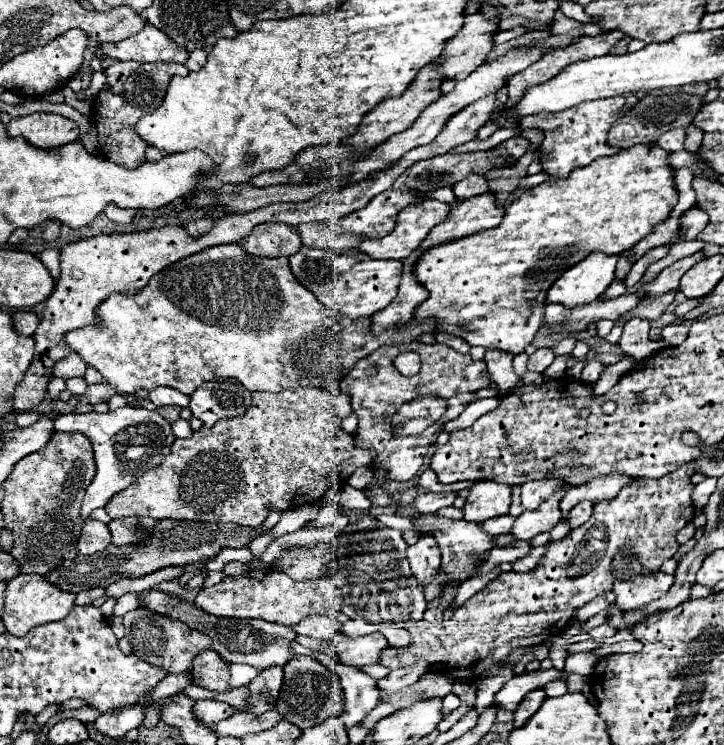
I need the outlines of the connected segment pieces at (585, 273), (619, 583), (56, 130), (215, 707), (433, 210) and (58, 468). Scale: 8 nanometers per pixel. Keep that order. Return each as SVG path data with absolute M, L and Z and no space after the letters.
M593 252L567 272L551 286L547 302L575 308L597 300L613 282L617 256L605 252Z
M625 550L613 560L613 578L615 578L613 592L617 596L615 604L623 612L643 608L645 604L661 598L673 586L675 580L673 574L665 572L643 576L641 564L629 558Z
M35 112L29 116L13 118L7 124L9 136L21 136L29 140L37 148L57 148L69 142L75 142L79 138L79 126L59 114L47 114L47 112Z
M197 700L195 708L193 708L195 716L207 724L207 726L215 726L217 722L233 716L233 708L225 702L213 702L213 700Z
M425 200L419 206L409 206L399 214L397 228L391 234L387 234L385 238L377 238L377 240L363 240L359 244L359 250L373 258L381 258L381 260L405 260L405 258L409 258L409 254L415 248L419 248L419 244L427 238L429 230L435 224L439 224L441 220L445 220L445 216L449 216L449 210L451 210L451 206L447 206L445 202L439 202L439 200Z
M53 432L53 440L49 440L49 444L41 448L41 452L33 452L33 456L25 456L25 460L19 460L15 464L9 480L5 480L3 484L5 498L1 502L1 512L5 528L13 532L13 546L9 554L13 556L13 560L17 560L21 574L49 574L61 562L77 556L77 538L83 526L79 510L85 490L91 484L93 476L93 448L91 442L87 442L87 438L79 432Z

